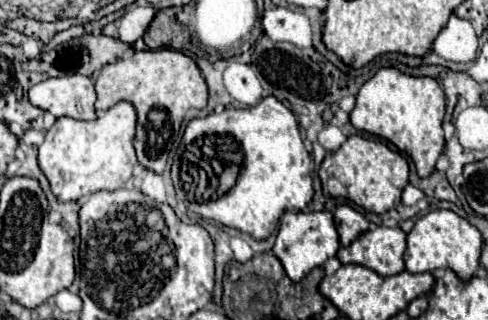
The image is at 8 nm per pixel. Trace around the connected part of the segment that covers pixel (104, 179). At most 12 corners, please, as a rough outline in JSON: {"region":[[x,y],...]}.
{"region":[[136,110],[58,118],[38,166],[58,202],[118,190],[138,166]]}

